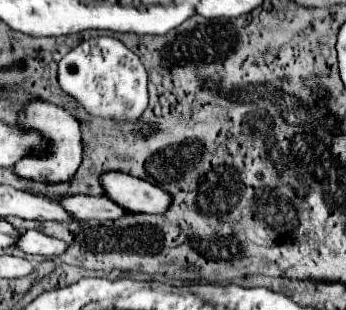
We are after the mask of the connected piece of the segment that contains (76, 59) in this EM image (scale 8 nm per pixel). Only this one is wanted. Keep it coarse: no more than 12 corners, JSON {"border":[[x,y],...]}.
{"border":[[113,36],[59,62],[59,86],[91,116],[135,122],[147,74]]}

